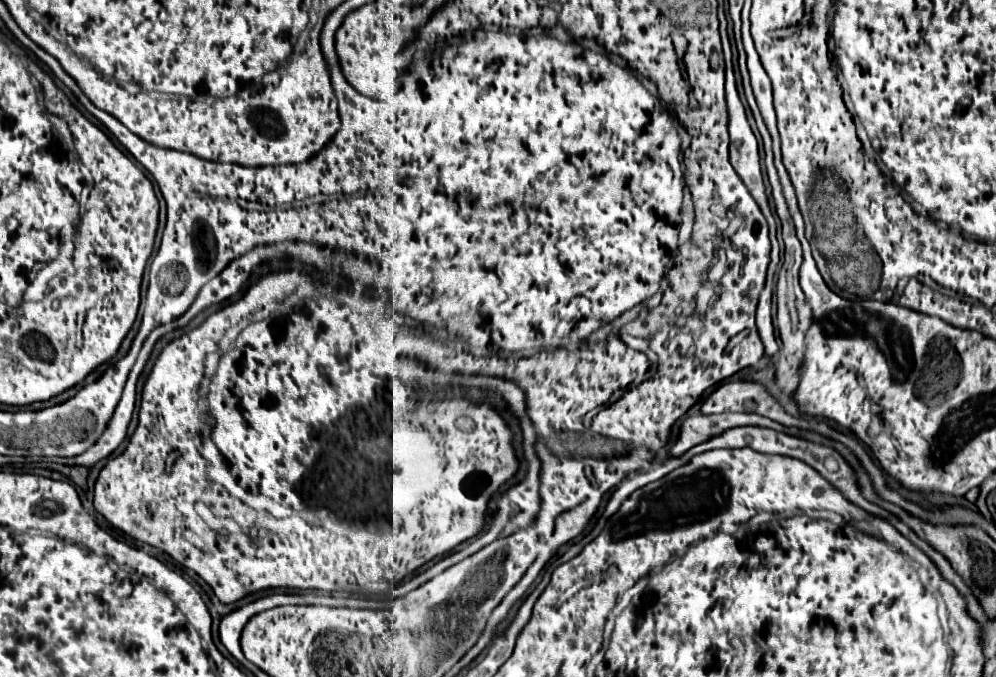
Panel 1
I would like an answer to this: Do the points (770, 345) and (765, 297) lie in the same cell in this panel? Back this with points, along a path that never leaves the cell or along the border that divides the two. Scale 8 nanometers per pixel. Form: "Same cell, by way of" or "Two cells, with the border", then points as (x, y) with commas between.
Same cell, by way of (761, 321)

